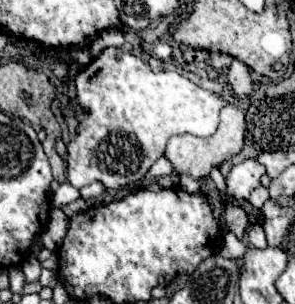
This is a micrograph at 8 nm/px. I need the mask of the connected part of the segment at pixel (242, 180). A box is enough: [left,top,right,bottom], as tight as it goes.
[228,159,266,201]

